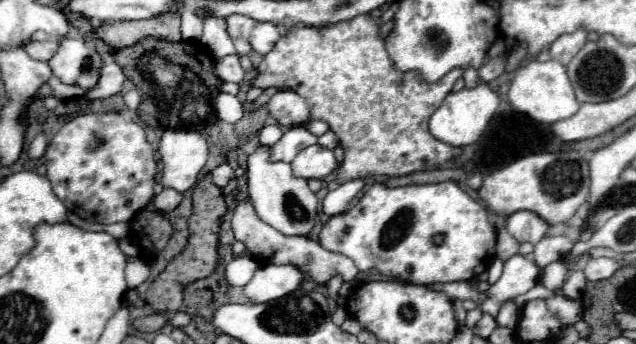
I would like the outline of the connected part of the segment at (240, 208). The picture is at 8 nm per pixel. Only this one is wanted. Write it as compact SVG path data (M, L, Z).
M242 201L242 203L236 205L234 219L232 219L232 231L234 231L236 239L240 239L246 245L246 249L256 259L260 259L264 263L268 263L268 259L270 259L270 263L278 263L278 265L292 263L292 265L304 269L310 275L310 279L316 281L316 283L328 283L328 279L334 277L334 275L342 275L344 281L352 281L358 275L358 267L346 255L326 251L318 241L312 241L308 237L288 237L288 235L282 235L274 227L266 225L256 215L256 211L252 209L252 203L250 201Z

